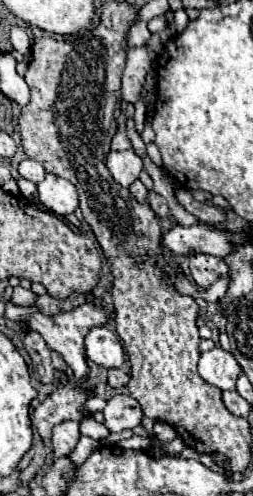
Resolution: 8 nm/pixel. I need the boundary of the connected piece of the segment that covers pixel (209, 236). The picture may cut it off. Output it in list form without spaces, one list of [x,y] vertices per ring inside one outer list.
[[[175,225],[163,237],[163,247],[173,255],[189,255],[189,253],[205,253],[215,257],[225,257],[231,253],[231,235],[225,229],[213,227],[183,227]]]

